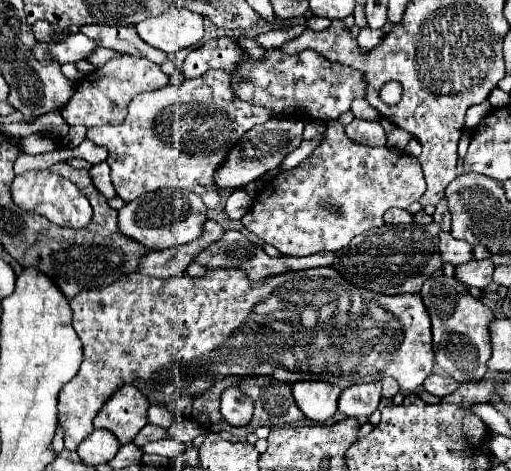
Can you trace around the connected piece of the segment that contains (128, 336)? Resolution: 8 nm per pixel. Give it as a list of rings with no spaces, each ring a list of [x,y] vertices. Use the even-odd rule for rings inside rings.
[[[207,268],[205,276],[193,278],[187,274],[175,276],[175,278],[147,278],[139,272],[127,274],[127,278],[119,278],[119,282],[113,282],[111,286],[101,286],[99,290],[83,290],[83,294],[77,294],[75,298],[69,300],[71,310],[73,310],[73,328],[77,336],[83,342],[83,364],[77,372],[77,376],[67,382],[61,392],[59,392],[59,426],[65,430],[65,448],[67,450],[77,450],[79,442],[87,438],[93,432],[93,420],[95,414],[103,408],[103,402],[115,394],[119,386],[125,384],[135,384],[135,388],[149,400],[161,406],[167,406],[177,400],[177,388],[195,398],[199,394],[205,394],[215,380],[221,380],[223,376],[271,376],[279,382],[293,384],[301,380],[323,380],[323,382],[333,382],[341,388],[349,388],[353,384],[367,384],[367,382],[379,382],[385,376],[391,376],[399,382],[399,388],[403,392],[415,392],[423,386],[423,380],[433,372],[435,364],[435,354],[433,354],[433,342],[431,342],[431,320],[427,314],[427,308],[423,306],[423,300],[419,294],[397,294],[397,296],[385,296],[385,294],[375,294],[371,290],[361,290],[361,288],[351,288],[351,282],[341,278],[339,272],[333,268],[309,268],[309,270],[299,270],[299,272],[283,272],[277,276],[267,278],[265,282],[251,284],[247,274],[243,270],[235,268]]]

